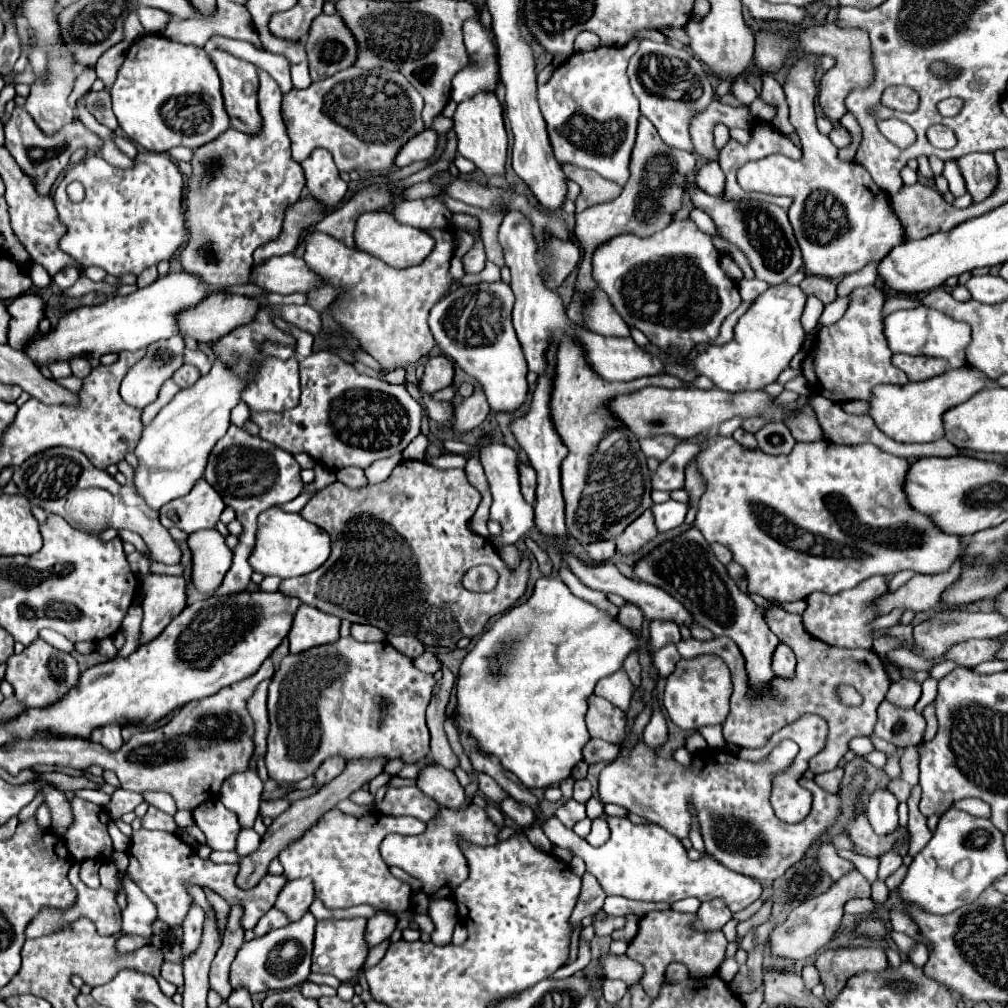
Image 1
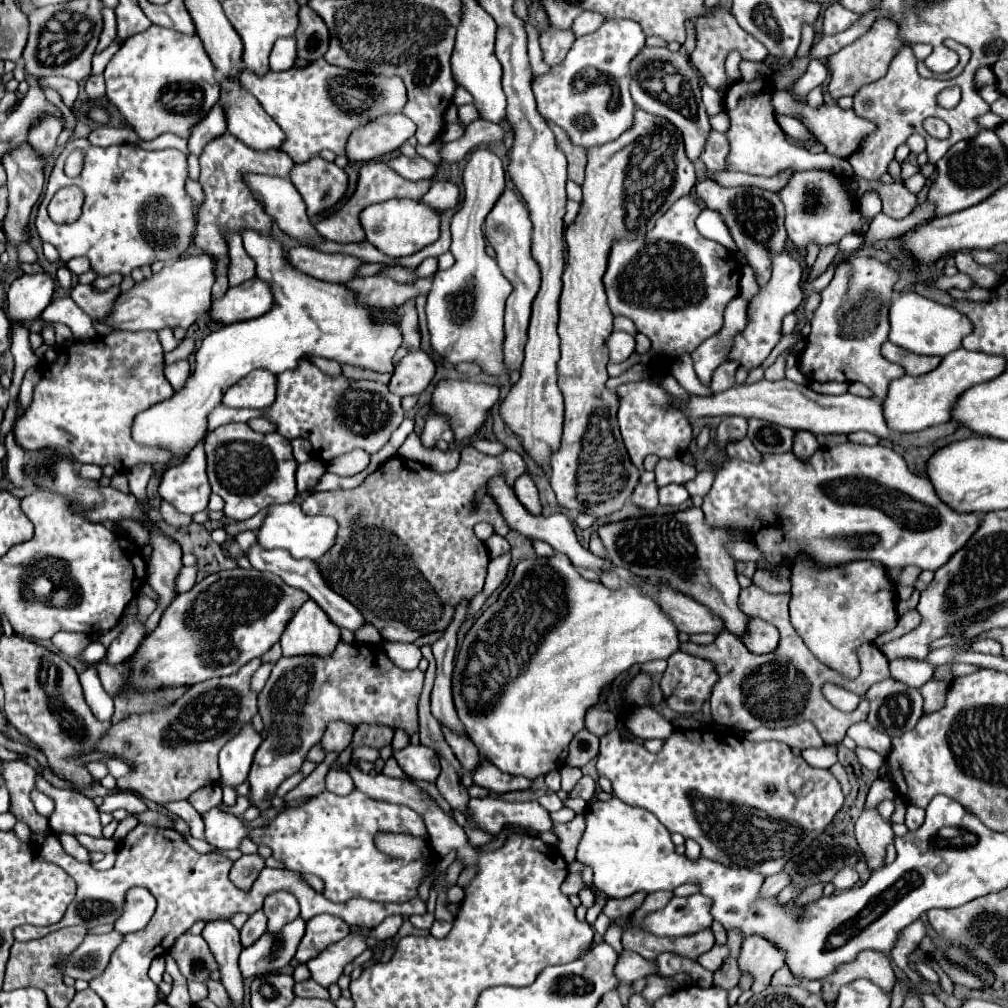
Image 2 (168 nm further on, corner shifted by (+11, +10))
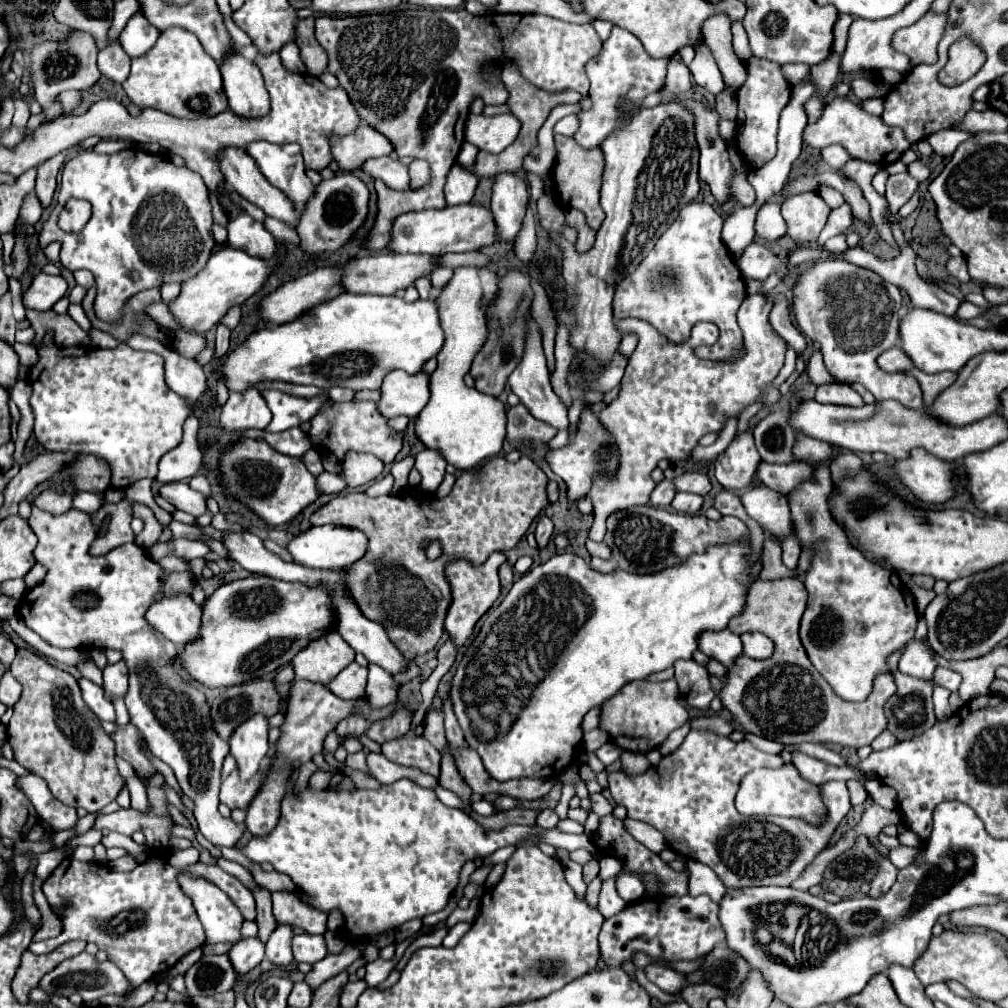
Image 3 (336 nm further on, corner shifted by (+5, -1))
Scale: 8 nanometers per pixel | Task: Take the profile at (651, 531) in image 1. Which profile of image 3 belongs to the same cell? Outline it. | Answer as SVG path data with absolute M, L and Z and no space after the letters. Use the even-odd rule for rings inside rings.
M664 478L662 482L656 484L656 488L654 488L652 496L650 496L650 498L652 498L650 504L652 504L652 506L658 506L658 508L668 508L674 496L676 496L676 488L674 488L672 480L666 480L666 478Z

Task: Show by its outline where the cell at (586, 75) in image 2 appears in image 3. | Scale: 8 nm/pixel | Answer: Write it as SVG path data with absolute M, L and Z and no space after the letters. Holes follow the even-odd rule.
M614 26L610 38L604 42L602 52L586 64L586 74L590 78L590 100L592 110L582 110L580 116L580 128L574 136L582 148L596 148L602 144L602 140L622 122L624 110L618 106L620 100L632 100L642 102L648 94L658 92L666 82L666 68L668 58L652 58L642 42L628 30Z

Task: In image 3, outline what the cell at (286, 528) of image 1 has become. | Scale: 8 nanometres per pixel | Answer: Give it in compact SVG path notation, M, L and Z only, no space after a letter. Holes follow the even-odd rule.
M334 524L312 526L310 530L298 534L288 544L288 550L290 550L294 562L298 562L302 566L330 570L330 568L350 566L350 564L358 562L366 554L366 550L368 550L368 538L366 538L364 532L354 530L354 528L344 528L344 526L334 526Z

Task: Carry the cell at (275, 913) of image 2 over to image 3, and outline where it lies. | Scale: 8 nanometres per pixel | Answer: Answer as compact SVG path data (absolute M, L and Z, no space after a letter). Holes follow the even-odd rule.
M280 924L270 940L266 942L266 958L272 962L272 964L278 964L278 966L288 966L292 962L292 952L290 952L290 940L292 940L292 926L288 924Z

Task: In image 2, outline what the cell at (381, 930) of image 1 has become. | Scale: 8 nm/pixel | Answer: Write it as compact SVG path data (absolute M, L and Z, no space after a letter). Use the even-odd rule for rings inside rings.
M360 927L360 933L346 935L342 941L338 941L336 945L332 945L324 953L320 953L320 957L312 959L308 963L312 979L324 987L328 987L330 983L336 983L338 977L342 975L344 967L366 949L368 933L370 933L370 929Z

